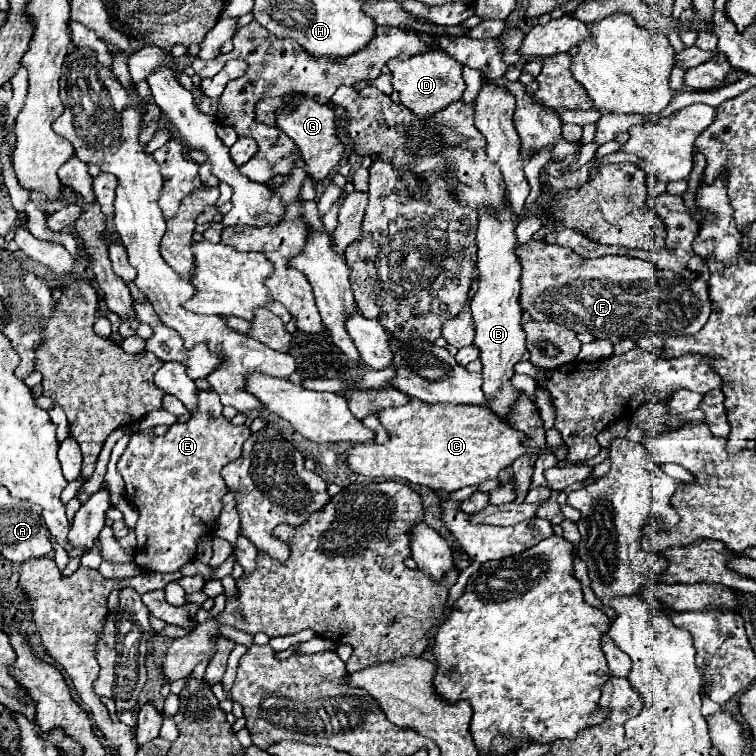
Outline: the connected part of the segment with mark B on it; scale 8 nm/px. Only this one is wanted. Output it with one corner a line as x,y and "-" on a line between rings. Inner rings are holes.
484,209
478,217
478,291
472,299
472,319
474,319
474,345
480,351
482,361
482,391
488,397
486,407
500,415
500,419
508,421
508,409
516,403
516,389
510,385
510,377
514,375
514,365
526,353
524,331
522,331
522,307
518,303
520,293
520,261
516,257
516,223
514,221
498,221
494,211

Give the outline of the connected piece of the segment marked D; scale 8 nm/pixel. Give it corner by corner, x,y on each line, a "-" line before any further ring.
400,25
400,29
416,33
418,37
424,37
424,41
428,41
430,49
416,57
408,57
404,61
400,61
400,59
388,61
388,69
392,75
392,87
394,87
394,91
398,91
400,103
404,107
412,109
418,117
430,117
436,111
448,107
450,103
454,103
462,97
462,93
466,89
466,83
462,79
462,65
456,59
448,57
448,53
444,53
442,49
436,49
436,45
432,45
434,37
430,33
418,31
418,29
406,27
406,25

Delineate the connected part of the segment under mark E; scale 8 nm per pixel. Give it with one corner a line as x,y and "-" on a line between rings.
198,391
198,399
198,413
192,415
188,423
174,423
164,437
156,437
154,429
134,433
118,461
118,471
126,485
126,499
134,503
140,515
136,523
138,545
134,551
134,561
146,571
172,573
194,559
200,533
212,533
222,511
222,495
228,491
224,479
220,477
220,469
240,457
242,443
250,437
248,427
234,427
222,417
222,403
216,391

